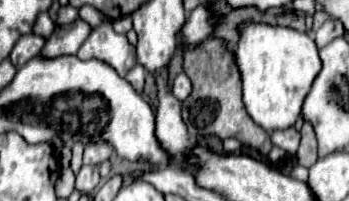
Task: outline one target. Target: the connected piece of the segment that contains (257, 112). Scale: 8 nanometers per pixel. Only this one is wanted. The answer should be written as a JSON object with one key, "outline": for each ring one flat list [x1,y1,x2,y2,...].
{"outline":[[243,24,235,58,243,76,243,104,249,116,267,132,291,128,297,122,303,100,321,70,315,40,309,38,307,32,283,26]]}

